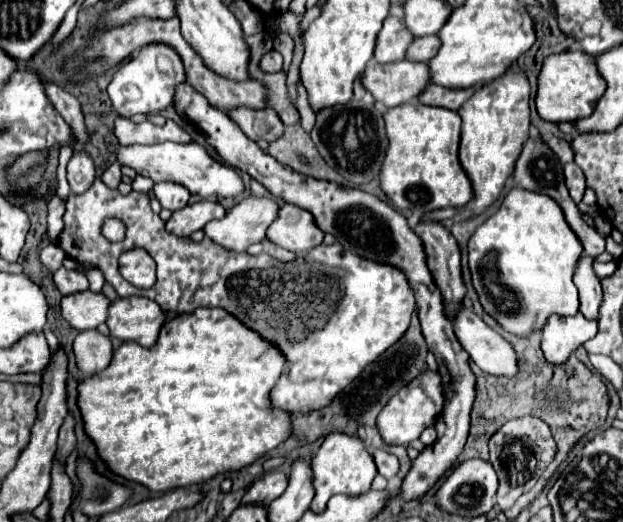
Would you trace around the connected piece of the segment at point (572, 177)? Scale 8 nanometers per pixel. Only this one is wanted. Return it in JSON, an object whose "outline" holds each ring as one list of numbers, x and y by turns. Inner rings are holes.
{"outline":[[569,162,563,166,565,170,565,184,569,188,569,194,575,202,581,202,583,198,583,192,585,192,585,176,583,176,583,170,575,164,575,162]]}

